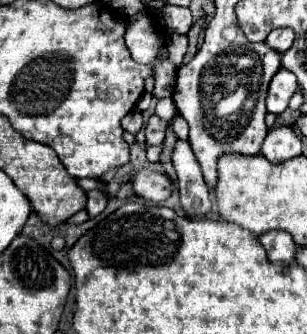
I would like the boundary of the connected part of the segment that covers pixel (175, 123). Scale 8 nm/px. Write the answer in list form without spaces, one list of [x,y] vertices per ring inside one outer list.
[[[175,115],[171,121],[171,129],[176,134],[177,139],[187,140],[189,135],[189,126],[181,115]]]

